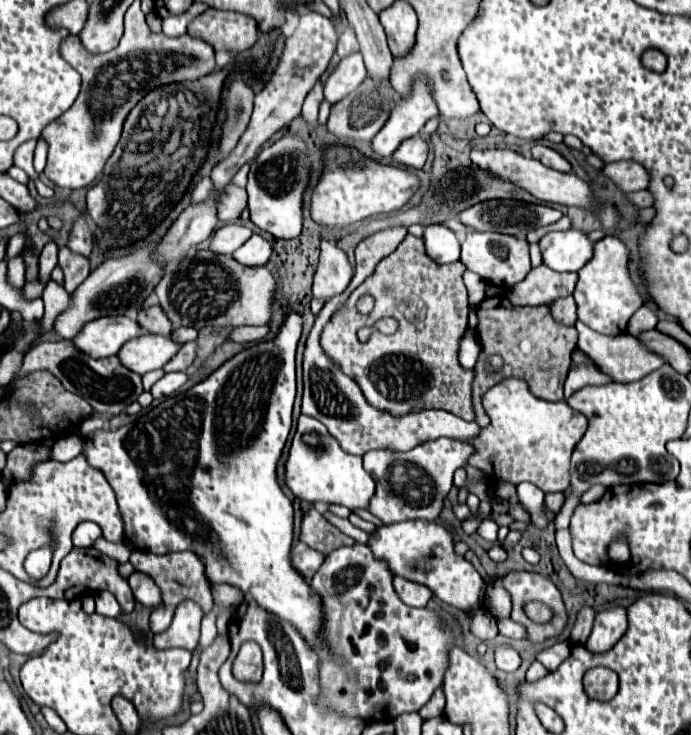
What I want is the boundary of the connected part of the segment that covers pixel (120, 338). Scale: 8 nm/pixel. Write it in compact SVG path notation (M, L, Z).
M99 317L99 321L89 321L83 325L83 333L79 337L73 337L71 343L81 349L83 353L89 353L89 357L111 357L115 355L123 343L127 343L133 337L139 337L143 329L137 321L129 317Z

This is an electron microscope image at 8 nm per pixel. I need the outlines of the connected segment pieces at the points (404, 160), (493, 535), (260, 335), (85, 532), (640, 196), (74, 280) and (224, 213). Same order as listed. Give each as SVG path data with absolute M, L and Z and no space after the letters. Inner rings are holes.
M415 135L415 137L409 137L407 141L403 141L403 145L393 153L393 157L395 157L397 165L421 169L425 165L427 153L429 153L427 141L421 135Z
M485 519L479 527L477 527L477 533L483 537L483 539L487 539L487 541L497 541L497 523L495 521L491 521L491 519Z
M261 325L261 327L235 327L229 333L229 339L237 341L237 343L255 343L255 341L265 339L267 333L269 333L267 325Z
M85 521L85 523L79 523L77 529L73 531L73 545L87 549L97 537L101 537L99 525L95 525L91 521Z
M649 190L629 193L628 199L640 209L652 207L654 204L654 198Z
M59 247L59 267L65 273L67 293L73 293L87 279L87 273L91 273L89 259L79 253L73 253L69 247Z
M229 183L223 187L217 199L217 219L223 223L237 221L241 211L247 207L247 191Z

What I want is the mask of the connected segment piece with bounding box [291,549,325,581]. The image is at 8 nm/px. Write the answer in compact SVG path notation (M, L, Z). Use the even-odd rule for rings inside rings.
M305 549L303 553L299 555L293 555L291 559L291 565L295 565L295 569L299 569L299 573L303 573L303 579L305 581L311 581L311 577L317 573L317 569L321 567L323 563L323 555L317 553L315 549Z

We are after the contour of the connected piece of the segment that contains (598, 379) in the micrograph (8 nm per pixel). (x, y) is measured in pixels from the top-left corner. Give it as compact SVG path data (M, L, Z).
M587 361L579 367L570 368L565 381L565 397L571 397L583 385L603 385L603 383L611 383L611 379L605 373L601 373L593 361Z

